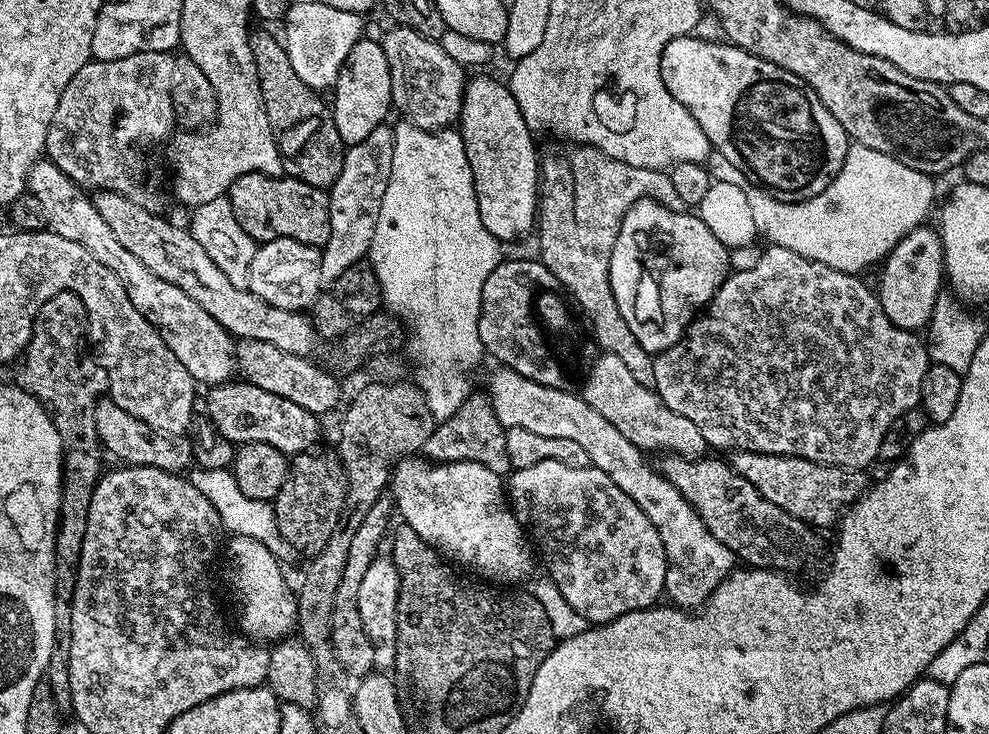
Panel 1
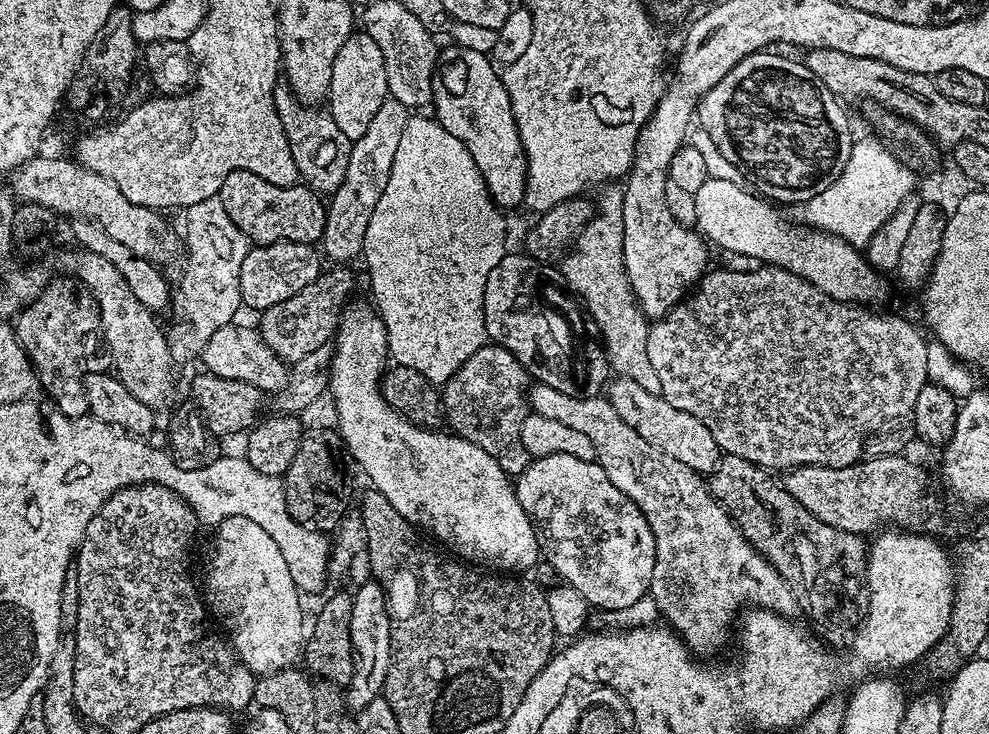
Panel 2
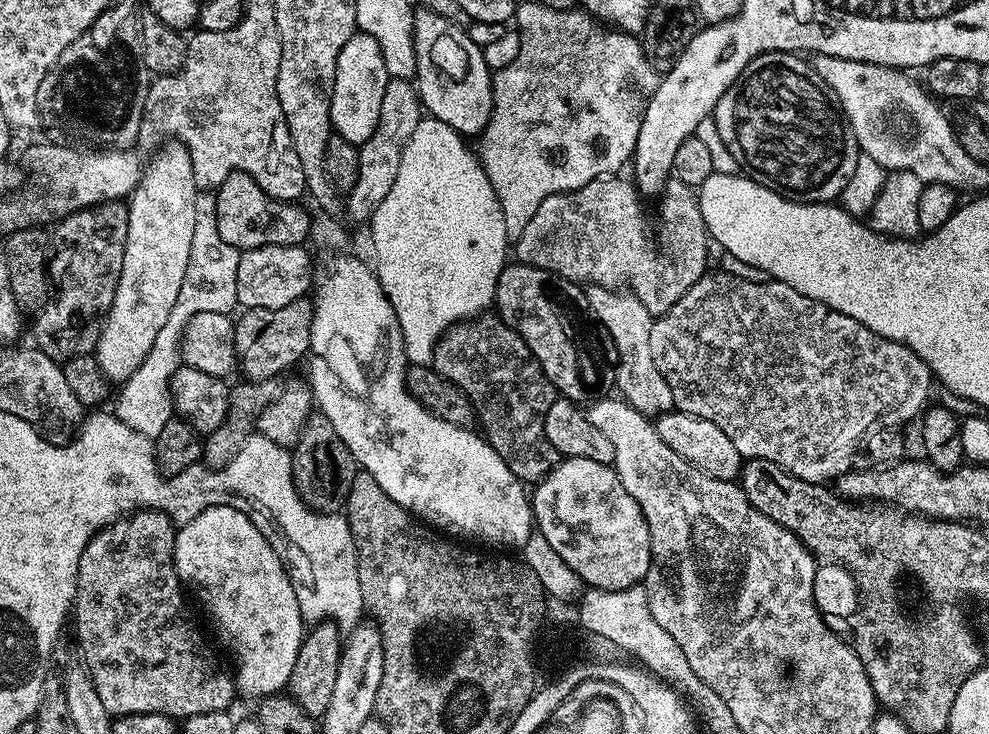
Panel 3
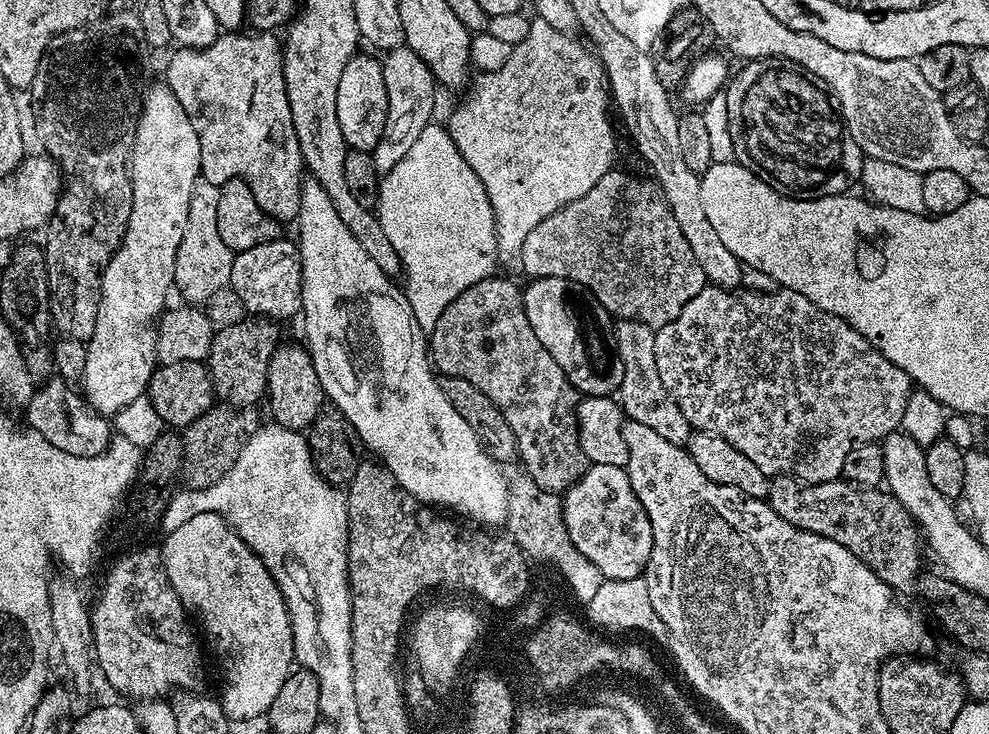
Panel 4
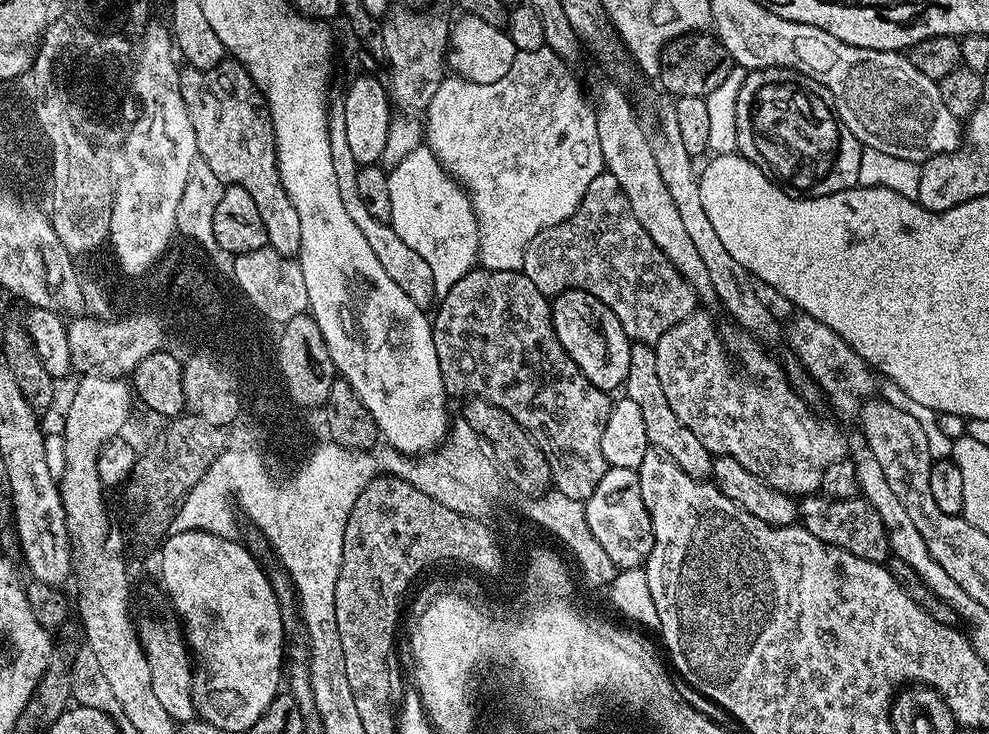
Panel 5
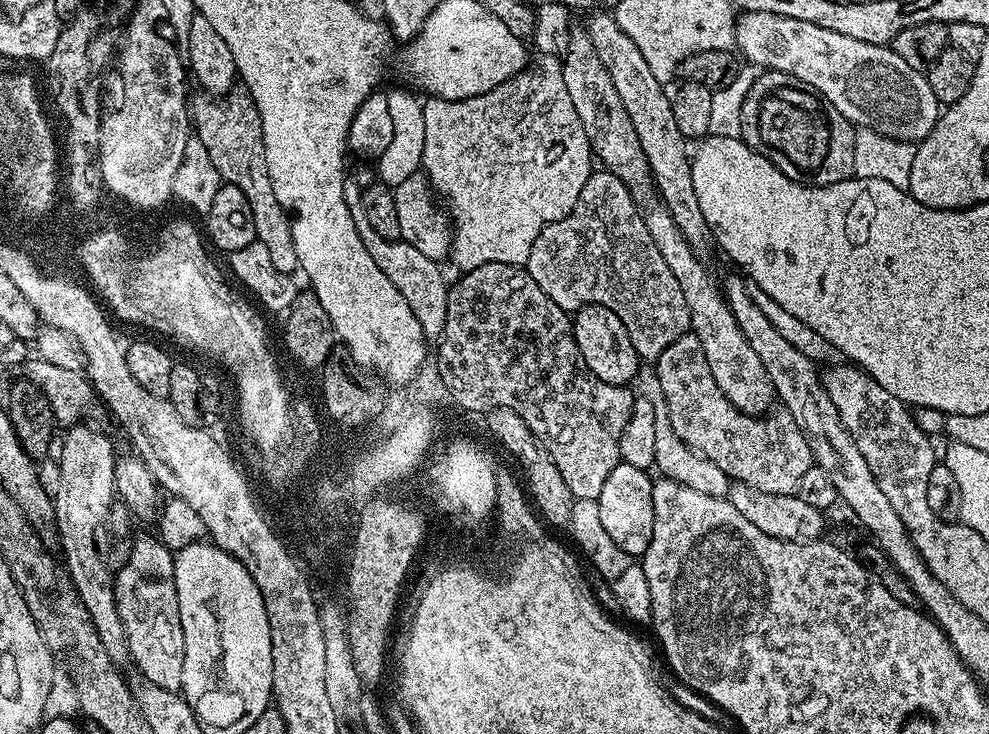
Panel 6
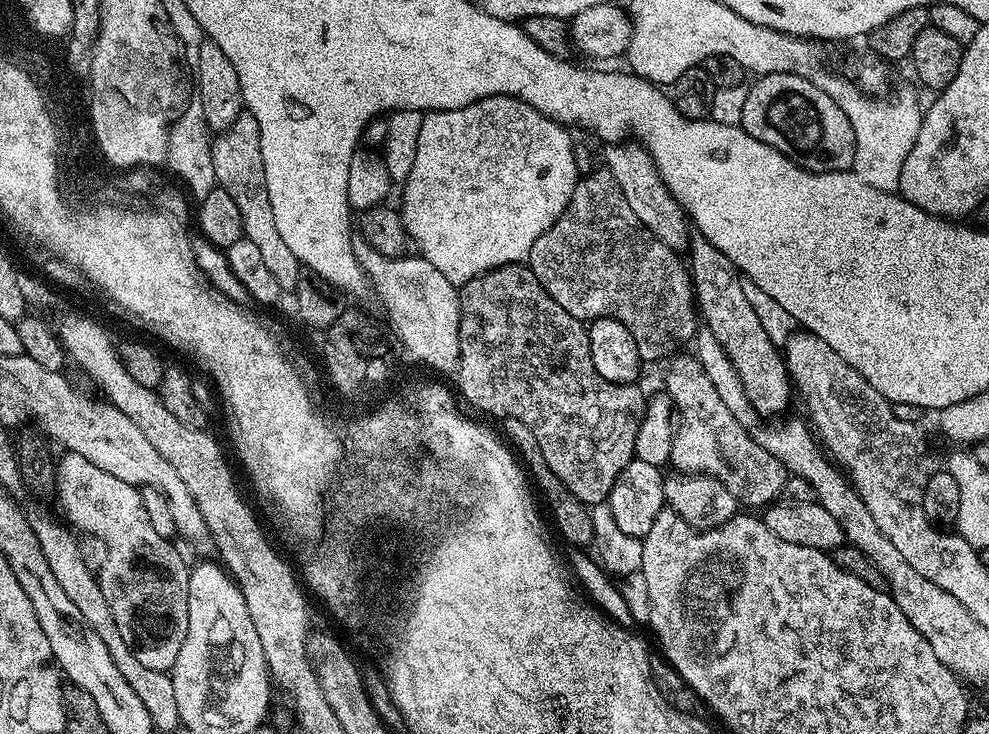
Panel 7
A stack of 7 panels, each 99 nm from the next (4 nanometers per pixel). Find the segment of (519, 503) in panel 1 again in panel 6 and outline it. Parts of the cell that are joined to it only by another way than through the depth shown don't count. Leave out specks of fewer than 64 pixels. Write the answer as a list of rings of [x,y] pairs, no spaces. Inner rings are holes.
[[[623,462],[616,464],[614,470],[610,470],[610,478],[606,478],[606,483],[602,485],[602,494],[596,500],[598,515],[602,518],[602,527],[606,529],[606,534],[610,534],[610,538],[614,538],[614,542],[633,558],[643,557],[654,534],[654,480],[648,475],[645,469],[638,466]]]

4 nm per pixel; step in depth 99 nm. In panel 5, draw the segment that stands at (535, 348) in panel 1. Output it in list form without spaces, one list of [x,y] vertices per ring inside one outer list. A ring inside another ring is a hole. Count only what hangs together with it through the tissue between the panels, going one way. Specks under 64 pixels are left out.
[[[568,288],[558,293],[551,297],[550,303],[554,334],[558,342],[562,342],[562,350],[566,350],[570,358],[574,358],[578,370],[586,374],[593,386],[609,394],[615,393],[615,388],[619,389],[627,378],[633,342],[615,317],[614,310],[610,310],[606,302],[594,298],[594,294],[577,288]]]

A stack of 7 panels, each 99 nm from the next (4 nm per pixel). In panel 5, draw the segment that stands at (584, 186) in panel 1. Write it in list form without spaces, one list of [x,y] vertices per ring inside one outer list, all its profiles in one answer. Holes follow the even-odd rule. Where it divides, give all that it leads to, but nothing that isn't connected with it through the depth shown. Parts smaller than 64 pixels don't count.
[[[633,343],[630,352],[630,369],[624,383],[625,397],[637,402],[638,408],[645,419],[646,436],[649,445],[665,456],[670,457],[676,465],[681,466],[686,474],[695,480],[705,480],[711,477],[713,455],[706,450],[702,442],[686,426],[679,422],[677,414],[670,407],[670,402],[663,393],[658,377],[657,354],[649,344]]]

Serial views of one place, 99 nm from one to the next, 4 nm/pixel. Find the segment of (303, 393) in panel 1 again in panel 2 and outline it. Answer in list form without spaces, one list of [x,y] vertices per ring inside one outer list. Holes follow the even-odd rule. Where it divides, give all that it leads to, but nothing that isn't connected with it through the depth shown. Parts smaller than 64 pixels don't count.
[[[233,322],[222,326],[218,330],[214,330],[214,334],[210,334],[207,344],[204,346],[202,359],[204,359],[203,367],[209,372],[213,372],[218,378],[234,378],[238,382],[246,382],[250,386],[254,386],[262,394],[279,394],[289,387],[290,384],[290,368],[285,361],[278,358],[278,354],[274,354],[274,350],[270,350],[270,346],[266,346],[266,342],[262,342],[259,331],[255,327],[247,328],[241,322]]]

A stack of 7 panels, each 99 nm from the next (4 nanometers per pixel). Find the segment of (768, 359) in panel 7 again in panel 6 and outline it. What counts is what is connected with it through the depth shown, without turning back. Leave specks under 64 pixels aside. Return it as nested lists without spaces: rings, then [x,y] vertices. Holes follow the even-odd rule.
[[[596,10],[589,16],[592,17],[586,25],[588,37],[602,66],[610,70],[610,79],[618,90],[618,98],[622,98],[622,106],[626,106],[630,122],[634,122],[634,134],[638,134],[638,142],[642,142],[642,150],[652,171],[654,188],[660,191],[659,199],[670,210],[674,222],[678,222],[678,230],[682,230],[686,242],[690,242],[696,255],[708,258],[712,248],[714,252],[712,228],[702,214],[702,206],[698,206],[698,194],[694,194],[690,144],[676,125],[672,97],[666,91],[665,85],[660,84],[658,78],[654,78],[646,58],[642,58],[642,50],[638,50],[638,46],[634,46],[634,41],[630,39],[630,34],[626,34],[622,26],[618,26],[611,11]]]

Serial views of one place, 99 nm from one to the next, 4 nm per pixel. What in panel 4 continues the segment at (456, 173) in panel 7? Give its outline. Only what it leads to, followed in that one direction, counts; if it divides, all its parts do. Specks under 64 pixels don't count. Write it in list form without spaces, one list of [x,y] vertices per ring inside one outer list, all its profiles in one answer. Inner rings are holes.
[[[539,18],[533,19],[529,23],[528,33],[522,38],[522,42],[511,45],[504,65],[493,72],[480,72],[477,75],[477,80],[475,77],[471,81],[470,87],[463,93],[463,95],[465,94],[464,101],[453,110],[452,117],[446,120],[450,138],[454,140],[454,146],[458,146],[458,154],[462,154],[462,158],[466,158],[466,162],[470,164],[470,170],[474,170],[474,174],[478,174],[482,186],[486,186],[486,198],[490,198],[490,206],[494,210],[496,219],[496,258],[501,265],[519,265],[522,242],[526,242],[526,234],[530,234],[530,230],[534,230],[534,226],[538,226],[538,222],[542,222],[542,218],[548,218],[550,214],[562,210],[562,206],[574,202],[574,198],[582,198],[582,194],[586,194],[586,190],[590,190],[590,186],[594,186],[594,182],[598,182],[598,178],[602,178],[602,174],[606,174],[613,167],[612,159],[616,156],[616,136],[612,133],[611,122],[608,121],[610,94],[606,89],[606,78],[599,60],[583,43],[580,45],[576,39],[575,35],[554,30],[554,26],[550,26],[550,22]]]

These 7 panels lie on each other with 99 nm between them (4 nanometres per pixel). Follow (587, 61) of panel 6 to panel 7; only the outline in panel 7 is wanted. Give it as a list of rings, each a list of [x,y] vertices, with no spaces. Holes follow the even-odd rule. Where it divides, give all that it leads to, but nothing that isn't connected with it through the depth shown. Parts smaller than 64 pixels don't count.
[[[612,142],[605,148],[608,148],[604,152],[604,160],[608,163],[605,164],[606,170],[618,182],[622,194],[626,194],[630,210],[634,210],[634,214],[642,218],[642,226],[646,226],[646,230],[650,230],[650,234],[654,234],[658,242],[677,254],[683,253],[690,239],[690,219],[670,194],[666,182],[662,182],[647,148],[636,142]]]

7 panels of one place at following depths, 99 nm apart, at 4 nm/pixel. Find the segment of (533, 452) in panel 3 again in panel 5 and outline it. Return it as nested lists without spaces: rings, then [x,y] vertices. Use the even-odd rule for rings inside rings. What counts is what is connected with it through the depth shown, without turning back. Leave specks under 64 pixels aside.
[[[477,266],[462,278],[458,278],[458,282],[454,282],[454,286],[450,286],[447,294],[439,297],[439,303],[440,309],[437,310],[436,316],[434,312],[431,317],[432,333],[434,334],[434,350],[438,350],[438,366],[442,370],[442,378],[447,387],[452,390],[461,388],[466,394],[465,397],[489,400],[494,402],[494,406],[506,410],[506,414],[510,414],[510,418],[517,420],[531,434],[532,441],[542,450],[542,454],[550,466],[555,491],[566,494],[566,498],[588,500],[590,494],[594,494],[594,486],[598,486],[598,482],[602,482],[602,474],[606,474],[608,469],[608,463],[602,454],[602,430],[613,401],[610,399],[609,393],[593,386],[586,378],[586,374],[582,374],[582,370],[578,370],[574,358],[570,358],[570,354],[566,354],[566,350],[562,350],[562,342],[558,342],[558,338],[554,334],[552,306],[549,297],[544,296],[542,290],[538,290],[538,286],[534,286],[534,282],[530,282],[530,278],[526,278],[526,274],[522,270],[511,272],[510,270],[490,270],[483,266]]]

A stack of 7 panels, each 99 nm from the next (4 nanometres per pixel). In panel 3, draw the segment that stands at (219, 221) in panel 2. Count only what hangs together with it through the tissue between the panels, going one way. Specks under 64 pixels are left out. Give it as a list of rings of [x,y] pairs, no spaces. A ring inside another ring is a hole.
[[[208,190],[201,191],[197,195],[194,206],[194,242],[190,245],[190,262],[186,266],[186,278],[182,278],[182,290],[178,290],[178,302],[174,302],[174,310],[170,314],[170,318],[166,318],[166,326],[162,326],[162,330],[158,330],[158,338],[154,338],[154,346],[150,346],[150,354],[146,354],[142,366],[129,380],[125,380],[119,385],[120,397],[116,400],[114,414],[122,422],[126,422],[126,426],[130,426],[130,430],[138,430],[138,434],[146,434],[146,438],[155,441],[156,436],[160,435],[166,424],[174,418],[172,376],[182,366],[184,330],[187,328],[190,318],[194,318],[194,314],[202,314],[203,312],[231,313],[237,307],[240,254],[241,249],[230,246],[230,242],[225,242],[222,239],[222,234],[218,234],[215,195]]]

